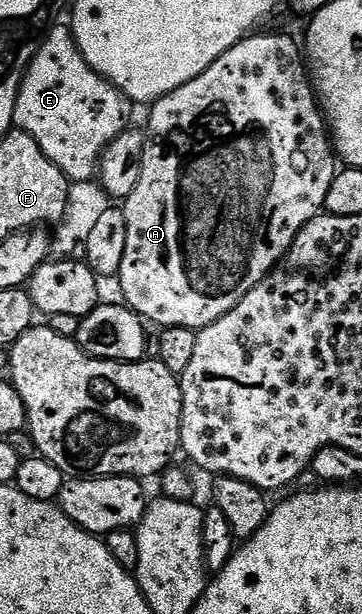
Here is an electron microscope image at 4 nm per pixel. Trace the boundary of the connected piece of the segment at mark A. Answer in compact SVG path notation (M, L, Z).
M253 34L247 40L240 40L222 58L215 60L198 78L186 82L178 90L166 94L151 105L152 113L148 116L148 128L144 138L144 153L140 163L138 186L123 201L122 209L126 220L126 248L118 277L121 280L122 292L125 294L125 305L145 321L160 324L165 328L202 329L218 322L222 314L234 310L258 282L283 260L288 247L296 241L297 234L313 218L324 212L326 194L338 171L338 160L334 155L330 133L326 127L323 112L312 87L310 73L306 67L302 48L288 36L260 36Z

